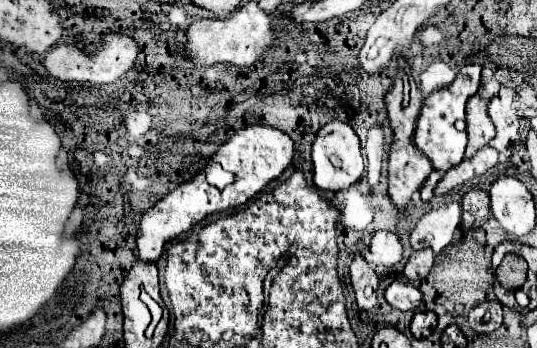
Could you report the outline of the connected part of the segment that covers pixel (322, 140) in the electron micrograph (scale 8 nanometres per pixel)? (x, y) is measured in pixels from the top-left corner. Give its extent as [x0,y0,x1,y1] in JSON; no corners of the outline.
[312,121,364,191]

